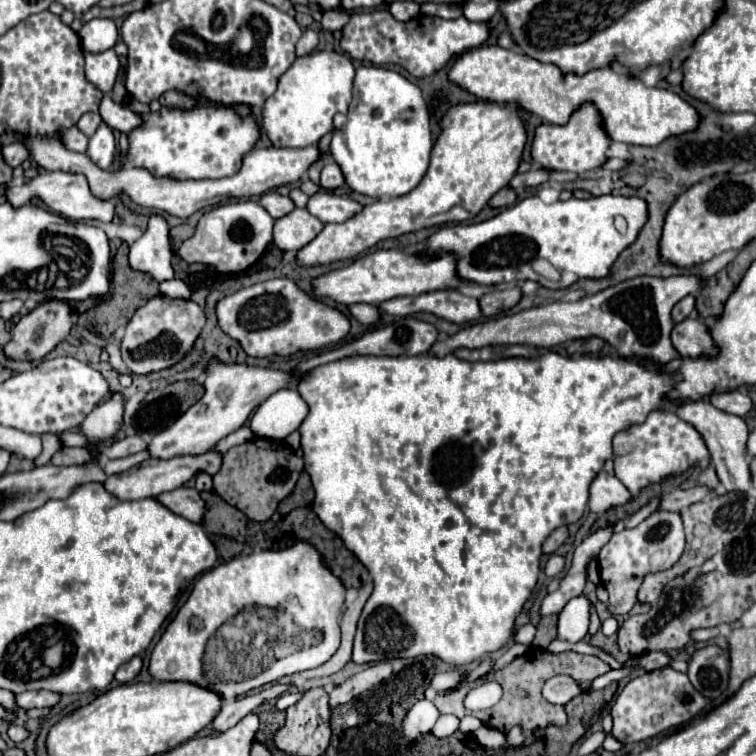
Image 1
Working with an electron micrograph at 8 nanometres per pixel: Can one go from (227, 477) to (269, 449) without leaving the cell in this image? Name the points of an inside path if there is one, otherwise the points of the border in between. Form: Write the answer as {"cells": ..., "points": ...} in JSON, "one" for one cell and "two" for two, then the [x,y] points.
{"cells":"one","points":[[250,465]]}

